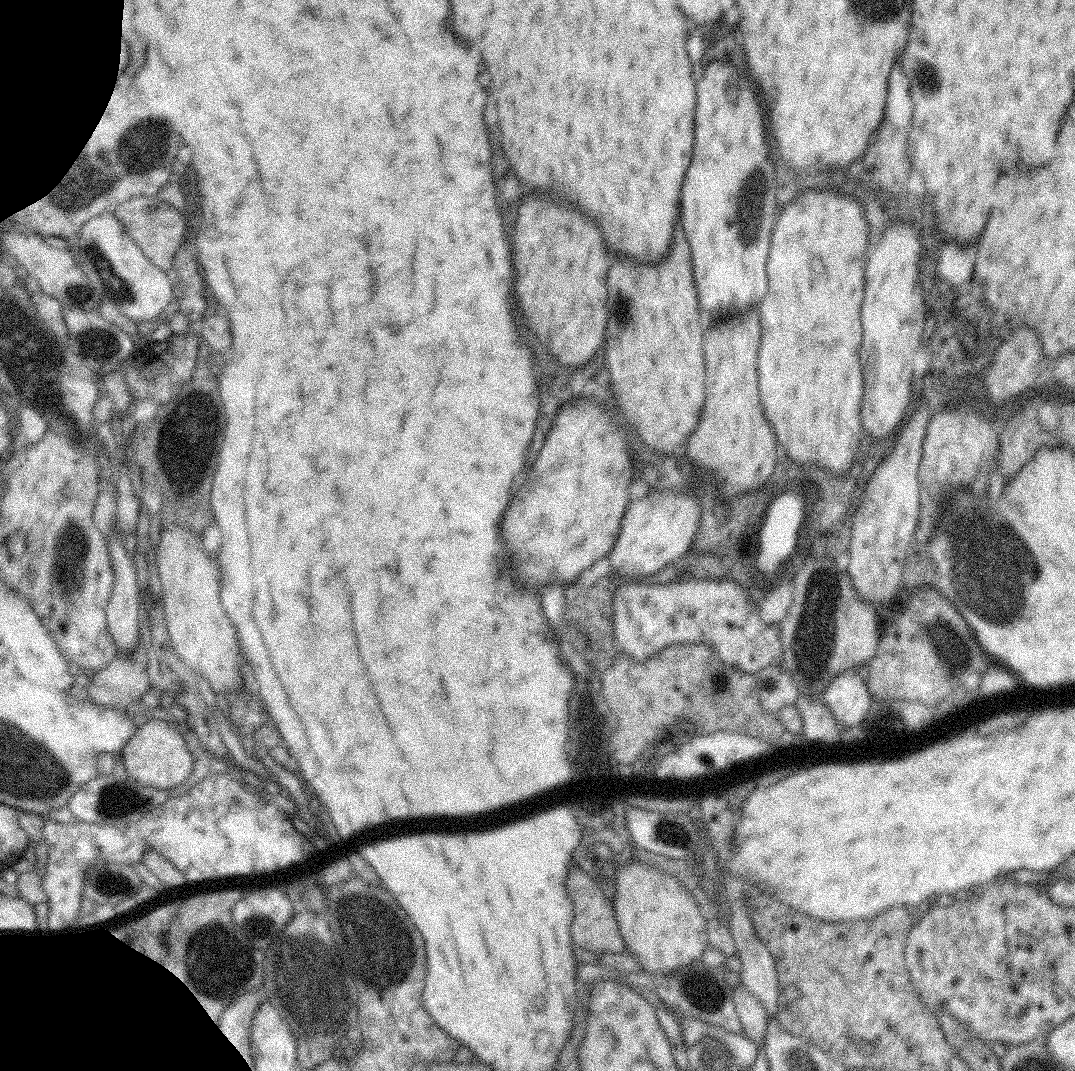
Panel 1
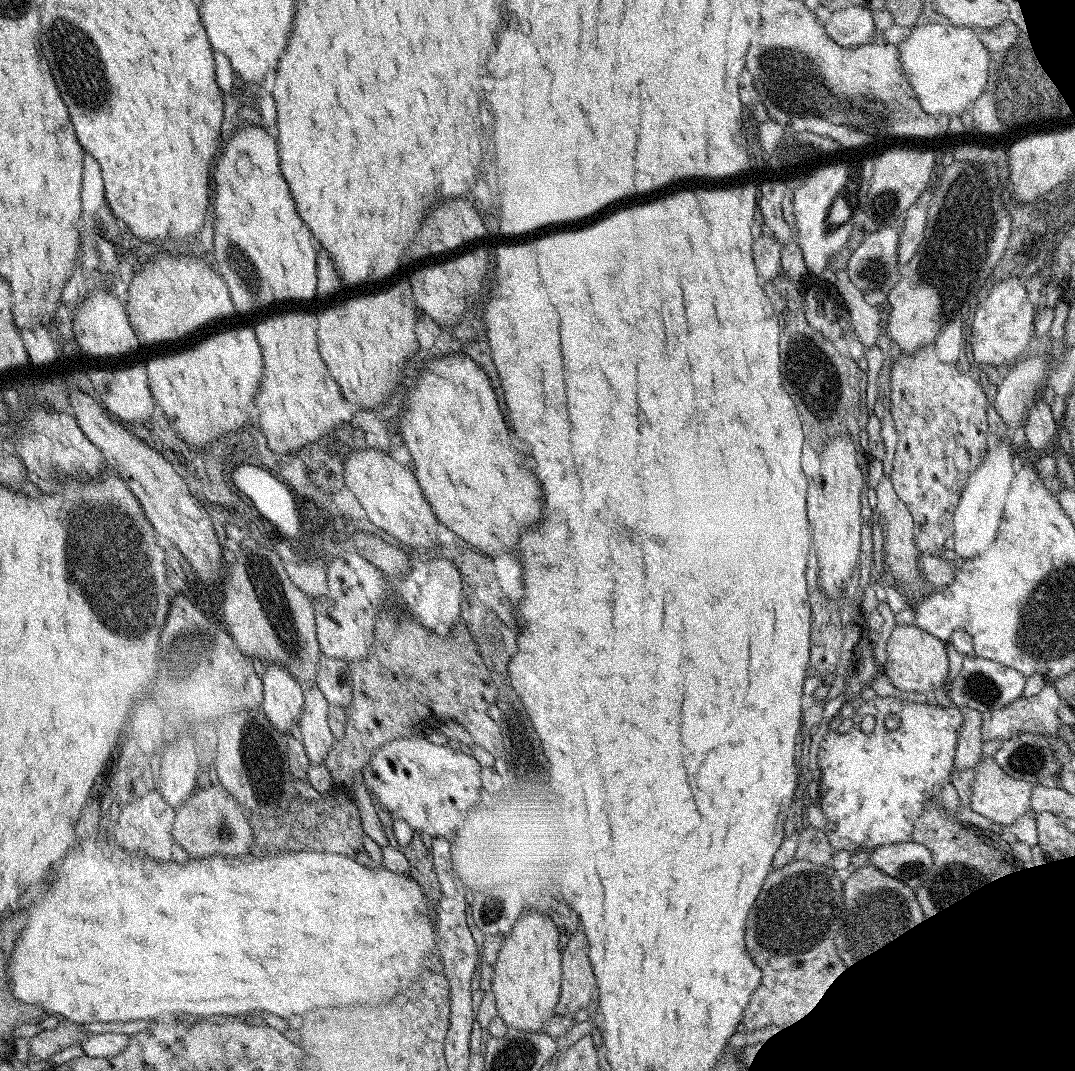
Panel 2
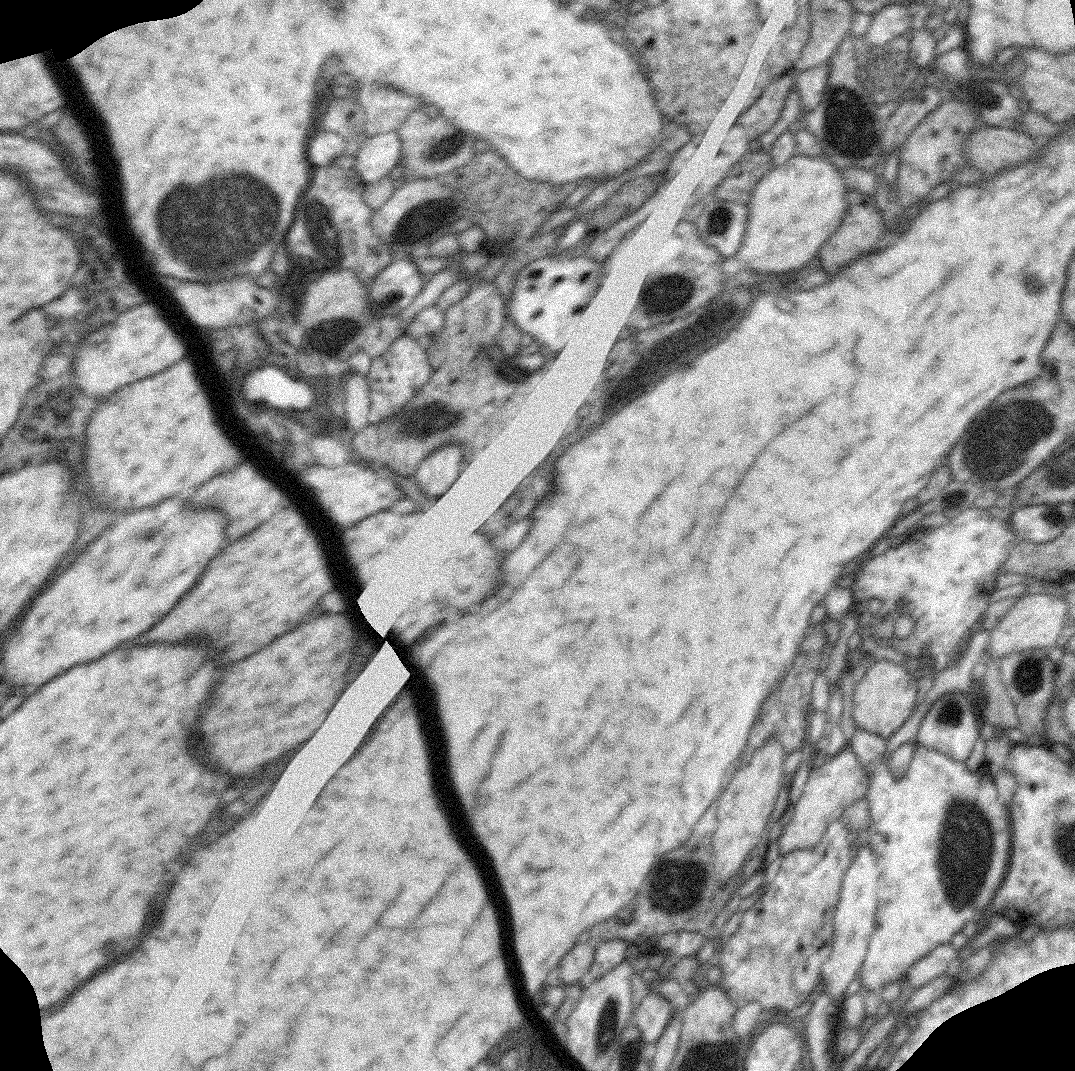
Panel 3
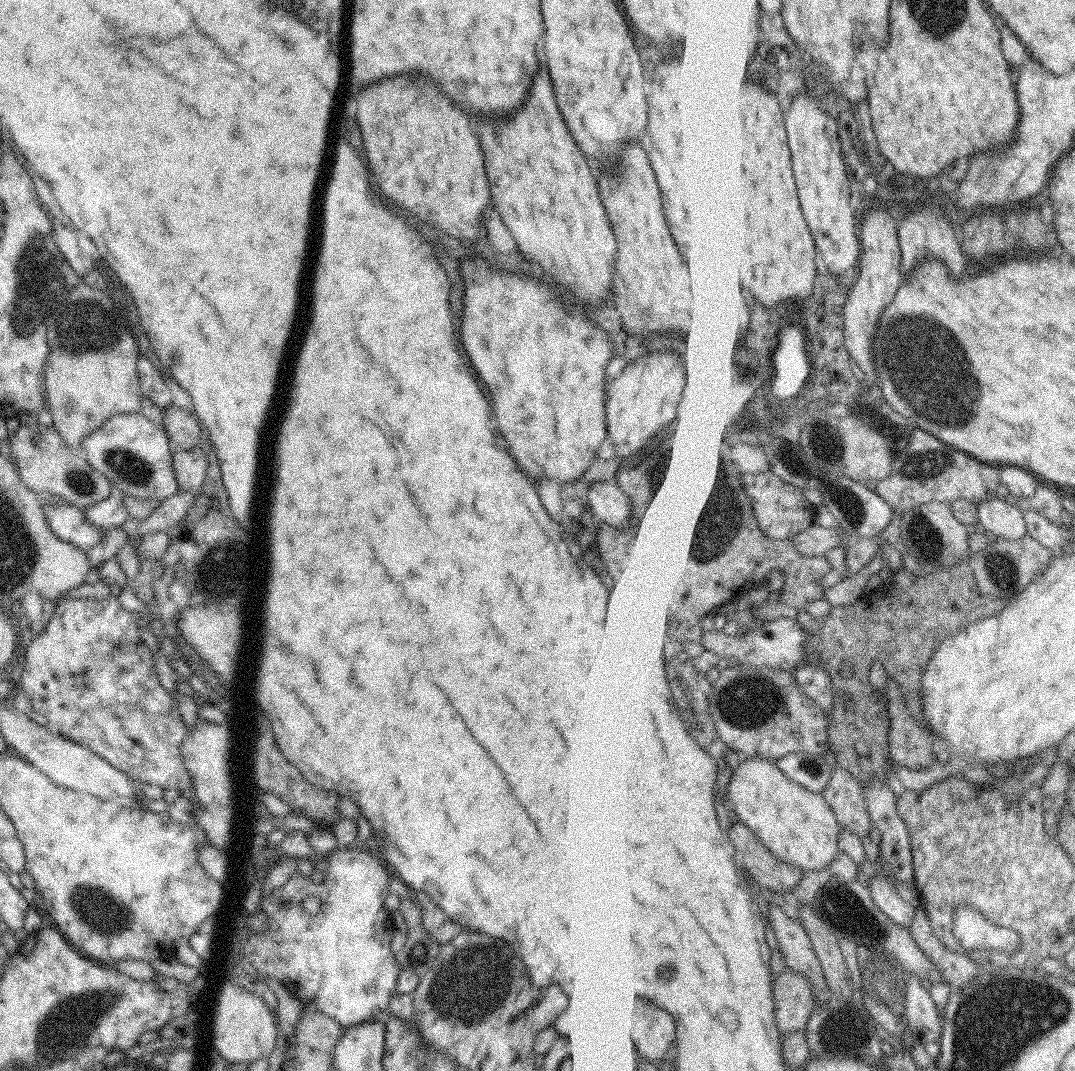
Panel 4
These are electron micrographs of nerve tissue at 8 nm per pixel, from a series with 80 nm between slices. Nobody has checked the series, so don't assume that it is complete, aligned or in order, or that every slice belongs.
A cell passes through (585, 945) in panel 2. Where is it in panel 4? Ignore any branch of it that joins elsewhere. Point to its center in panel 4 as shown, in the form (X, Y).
(771, 873)

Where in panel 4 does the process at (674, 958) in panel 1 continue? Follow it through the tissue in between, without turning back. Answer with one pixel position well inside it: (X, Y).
(793, 825)

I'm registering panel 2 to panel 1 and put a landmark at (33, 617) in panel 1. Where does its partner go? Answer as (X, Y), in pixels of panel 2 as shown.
(971, 492)

